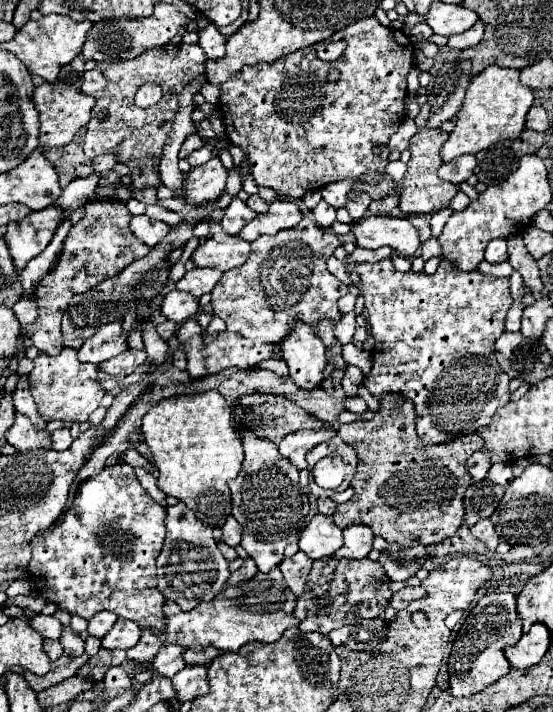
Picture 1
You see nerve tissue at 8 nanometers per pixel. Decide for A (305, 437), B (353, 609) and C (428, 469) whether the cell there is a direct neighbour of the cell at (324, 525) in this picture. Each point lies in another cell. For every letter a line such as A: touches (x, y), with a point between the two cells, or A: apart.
A: apart
B: touches (323, 558)
C: touches (336, 524)

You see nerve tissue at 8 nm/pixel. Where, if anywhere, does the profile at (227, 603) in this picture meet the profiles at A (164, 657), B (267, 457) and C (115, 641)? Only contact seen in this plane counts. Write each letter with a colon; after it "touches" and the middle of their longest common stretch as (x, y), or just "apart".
A: touches (165, 646)
B: touches (269, 570)
C: touches (137, 642)

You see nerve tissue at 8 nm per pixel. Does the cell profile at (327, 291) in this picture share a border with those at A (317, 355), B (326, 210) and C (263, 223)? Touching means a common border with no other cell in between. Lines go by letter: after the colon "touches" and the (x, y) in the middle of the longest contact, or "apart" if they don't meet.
A: touches (294, 327)
B: touches (318, 224)
C: touches (281, 230)

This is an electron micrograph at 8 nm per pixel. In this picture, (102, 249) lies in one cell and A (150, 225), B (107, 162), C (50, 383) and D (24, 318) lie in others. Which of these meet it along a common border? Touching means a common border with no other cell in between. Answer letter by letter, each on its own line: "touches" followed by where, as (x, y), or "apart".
A: touches (136, 235)
B: apart
C: touches (51, 354)
D: touches (37, 311)

